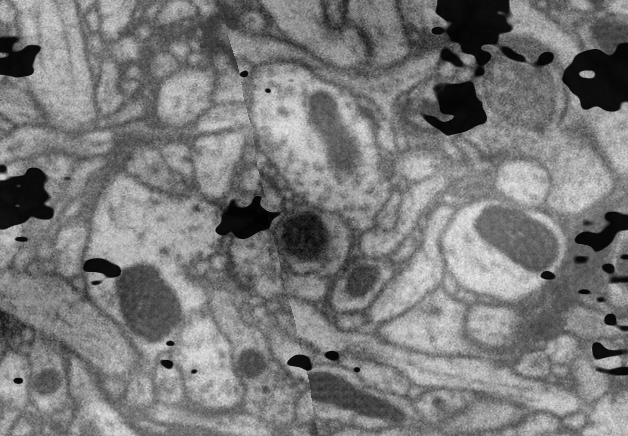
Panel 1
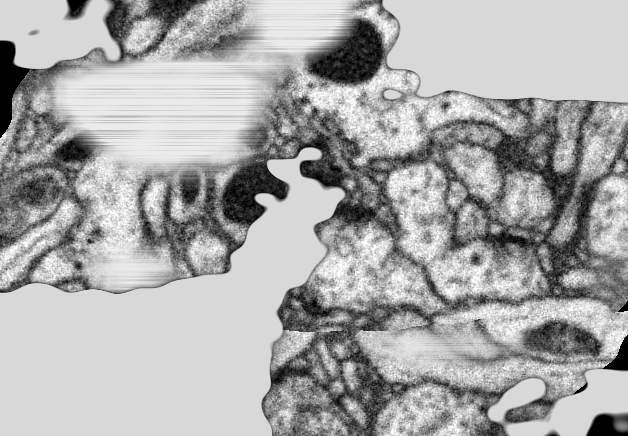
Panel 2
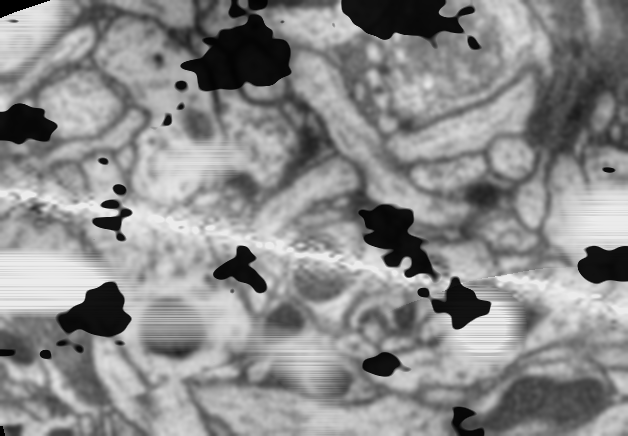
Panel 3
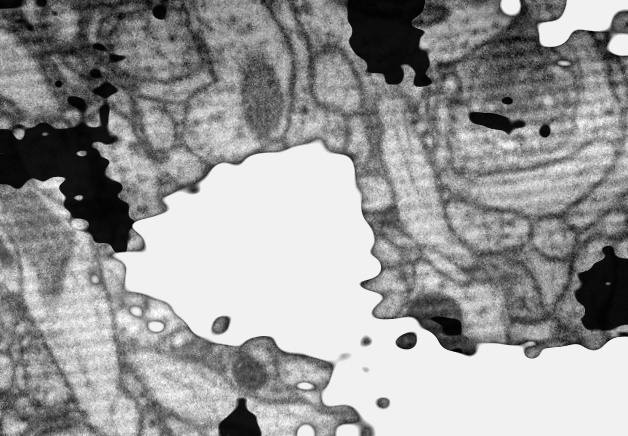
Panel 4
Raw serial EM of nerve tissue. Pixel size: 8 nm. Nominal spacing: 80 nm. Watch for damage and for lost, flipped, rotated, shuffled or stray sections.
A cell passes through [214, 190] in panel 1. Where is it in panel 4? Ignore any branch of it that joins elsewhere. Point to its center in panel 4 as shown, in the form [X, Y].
[248, 105]

